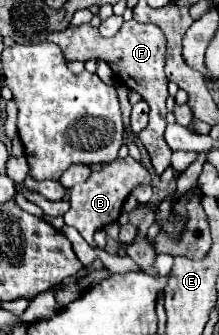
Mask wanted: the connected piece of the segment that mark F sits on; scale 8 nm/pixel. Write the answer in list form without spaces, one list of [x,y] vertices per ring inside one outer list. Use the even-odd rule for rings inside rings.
[[[135,19],[123,23],[121,31],[115,37],[101,37],[99,29],[93,25],[79,25],[79,27],[67,27],[65,31],[57,31],[47,37],[51,43],[57,43],[65,51],[67,61],[89,61],[89,59],[105,59],[117,79],[127,85],[129,89],[135,89],[147,103],[149,103],[149,125],[139,133],[139,141],[145,145],[145,149],[151,155],[151,163],[157,175],[161,175],[171,165],[171,149],[165,143],[165,101],[169,97],[167,93],[167,77],[163,73],[165,63],[165,35],[155,25],[137,23]]]

